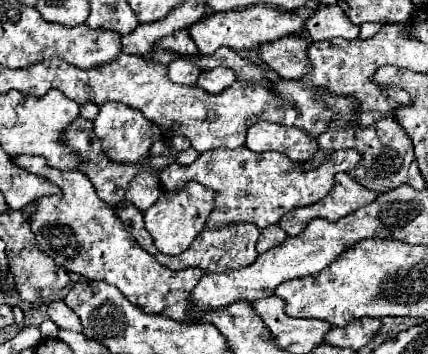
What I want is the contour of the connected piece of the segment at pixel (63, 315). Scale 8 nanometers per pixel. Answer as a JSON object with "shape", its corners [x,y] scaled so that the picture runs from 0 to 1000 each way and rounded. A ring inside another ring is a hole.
{"shape":[[[121,850],[112,862],[112,895],[140,924],[159,935],[192,935],[187,895],[150,856],[150,850]]]}

